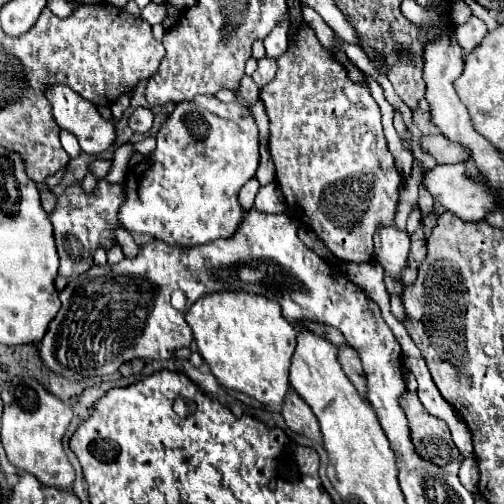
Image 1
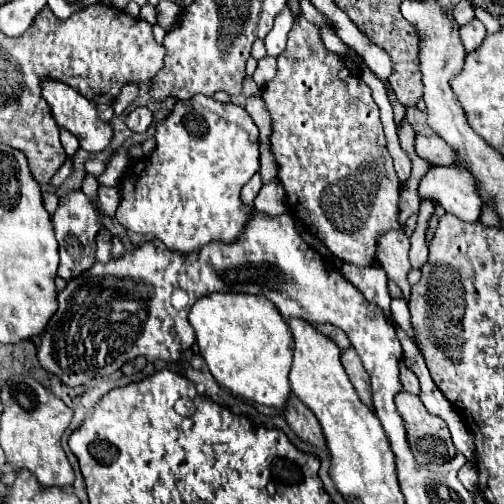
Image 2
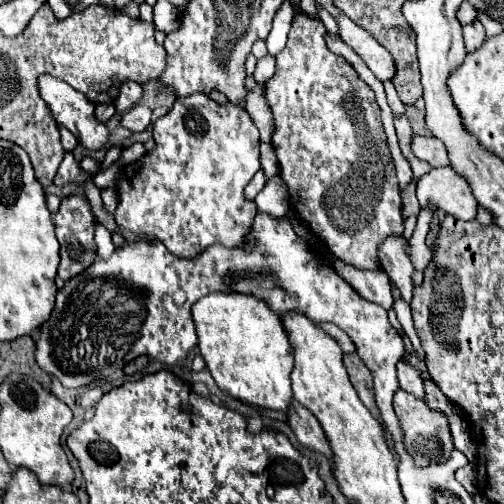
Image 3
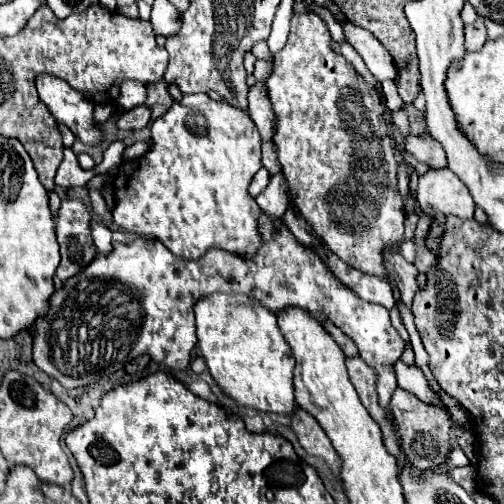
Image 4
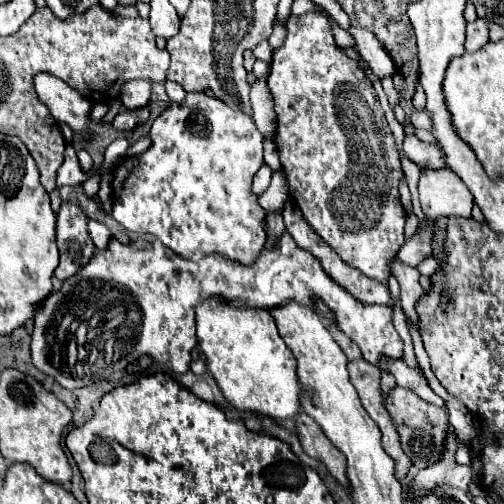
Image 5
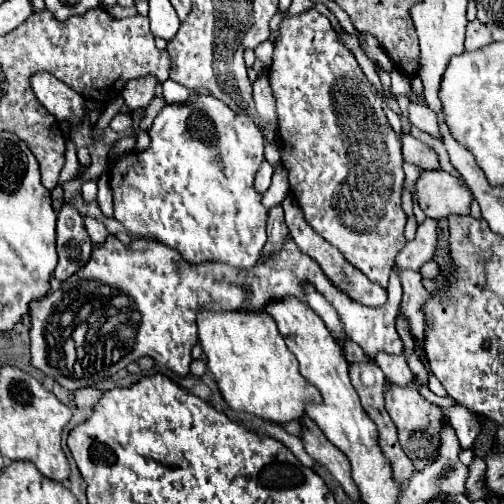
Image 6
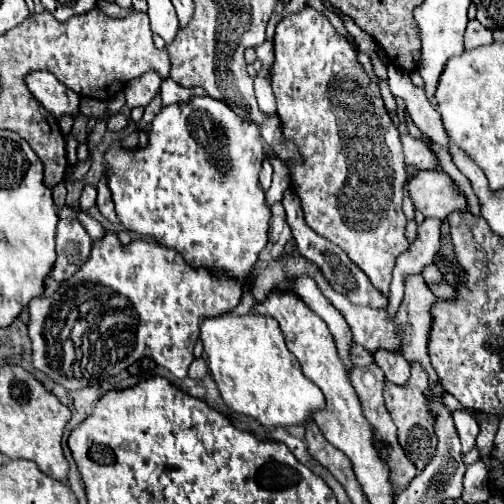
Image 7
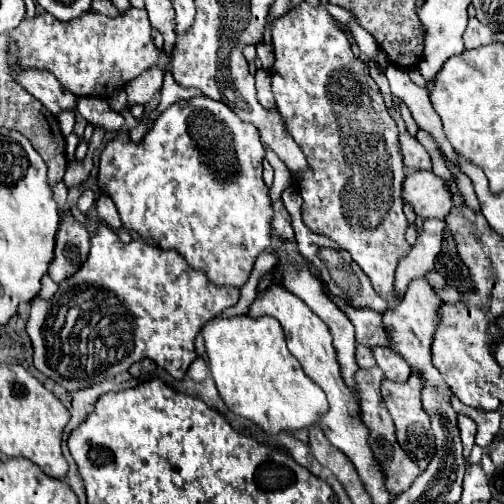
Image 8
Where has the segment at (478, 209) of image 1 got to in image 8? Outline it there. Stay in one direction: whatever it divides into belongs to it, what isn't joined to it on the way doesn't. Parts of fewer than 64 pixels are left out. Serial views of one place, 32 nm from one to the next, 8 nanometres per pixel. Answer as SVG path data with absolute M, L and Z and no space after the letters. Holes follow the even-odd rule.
M408 172L402 186L402 198L422 220L444 220L452 210L450 192L446 190L444 182L432 172Z

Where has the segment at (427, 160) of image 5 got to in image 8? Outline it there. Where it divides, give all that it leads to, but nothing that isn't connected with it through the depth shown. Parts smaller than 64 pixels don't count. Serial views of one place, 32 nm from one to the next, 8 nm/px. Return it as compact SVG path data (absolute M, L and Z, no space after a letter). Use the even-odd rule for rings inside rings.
M404 132L398 136L398 142L400 142L400 154L402 154L404 168L408 170L430 170L432 168L428 152L424 150L420 142L416 142L414 136Z

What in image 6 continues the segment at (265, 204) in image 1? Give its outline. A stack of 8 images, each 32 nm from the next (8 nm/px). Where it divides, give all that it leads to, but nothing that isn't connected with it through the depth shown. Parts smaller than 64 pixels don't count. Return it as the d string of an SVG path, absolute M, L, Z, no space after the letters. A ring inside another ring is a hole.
M278 162L276 168L274 168L272 184L270 184L270 188L264 192L264 204L266 204L266 208L272 208L272 206L280 204L282 198L284 198L284 194L288 192L288 186L290 186L290 184L288 184L288 170L284 170L282 162Z

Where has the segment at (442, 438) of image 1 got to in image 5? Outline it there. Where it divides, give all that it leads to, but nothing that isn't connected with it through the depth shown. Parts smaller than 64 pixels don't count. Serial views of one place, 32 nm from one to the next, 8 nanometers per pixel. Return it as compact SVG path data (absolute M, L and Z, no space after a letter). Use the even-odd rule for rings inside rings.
M396 386L386 396L386 410L390 412L390 418L396 424L402 450L412 460L416 470L422 470L428 464L434 464L436 460L440 460L442 450L444 450L444 434L450 428L446 410L442 410L442 408L438 408L434 404L424 402L414 390L400 388L400 386Z

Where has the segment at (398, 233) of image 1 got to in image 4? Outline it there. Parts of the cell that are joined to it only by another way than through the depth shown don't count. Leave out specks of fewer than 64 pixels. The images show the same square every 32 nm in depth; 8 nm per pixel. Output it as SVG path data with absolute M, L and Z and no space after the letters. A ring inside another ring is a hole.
M396 248L396 252L388 252L388 264L386 264L386 268L388 268L388 276L392 280L396 280L396 284L398 284L398 290L400 290L404 306L410 308L416 292L420 292L420 286L416 282L416 276L418 276L416 266L410 264L410 262L406 262L400 256L400 248Z

